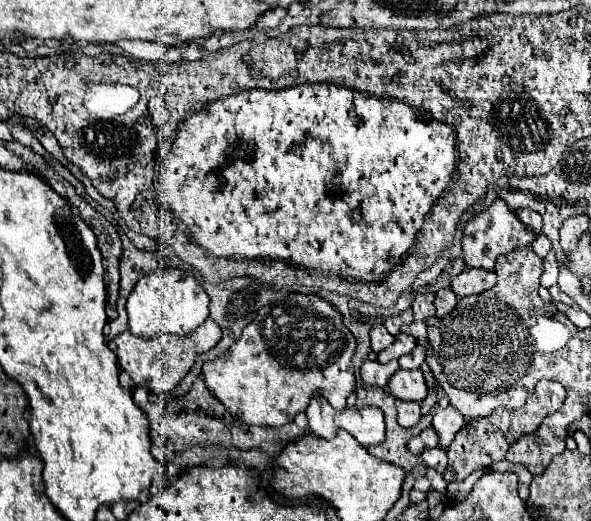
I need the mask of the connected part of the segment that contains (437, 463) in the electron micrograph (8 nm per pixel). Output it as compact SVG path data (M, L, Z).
M433 447L433 449L427 449L421 453L423 461L427 467L433 467L435 471L443 473L445 467L447 467L447 453L441 449L441 447Z

